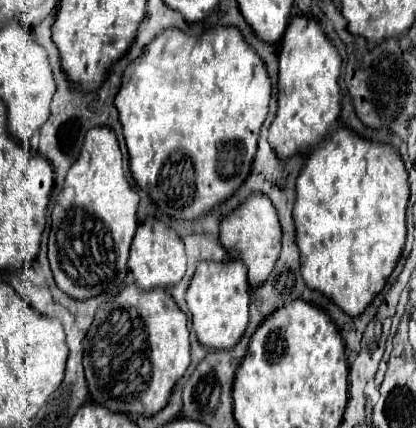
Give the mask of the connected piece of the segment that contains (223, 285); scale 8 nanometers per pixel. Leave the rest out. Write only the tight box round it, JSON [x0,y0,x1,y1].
[186,261,250,349]

